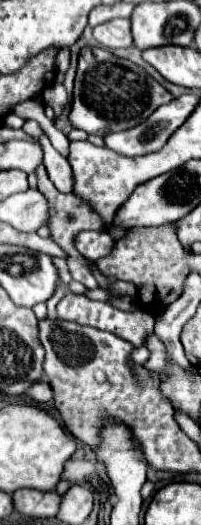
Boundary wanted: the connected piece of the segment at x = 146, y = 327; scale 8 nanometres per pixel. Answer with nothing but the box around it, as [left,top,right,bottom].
[58,292,154,346]

